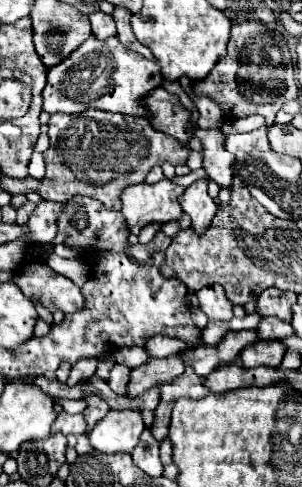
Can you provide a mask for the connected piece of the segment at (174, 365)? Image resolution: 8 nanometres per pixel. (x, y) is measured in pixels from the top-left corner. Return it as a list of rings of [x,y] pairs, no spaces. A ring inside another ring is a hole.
[[[167,356],[167,358],[151,358],[147,363],[133,368],[128,383],[128,396],[134,398],[143,394],[145,390],[171,382],[173,378],[181,376],[185,364],[181,356]]]

